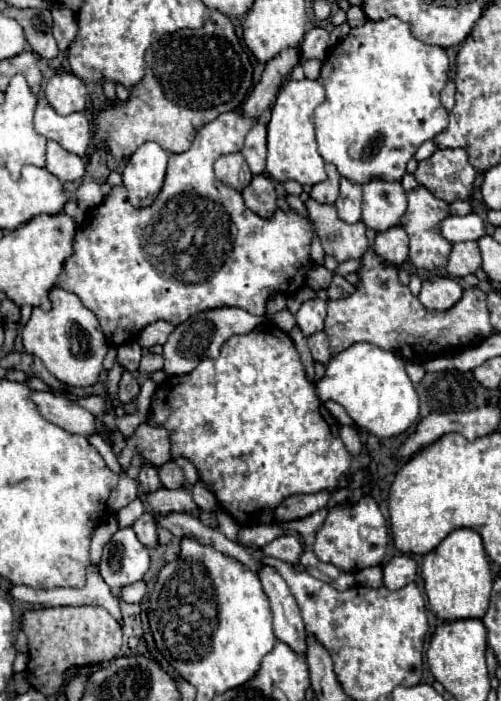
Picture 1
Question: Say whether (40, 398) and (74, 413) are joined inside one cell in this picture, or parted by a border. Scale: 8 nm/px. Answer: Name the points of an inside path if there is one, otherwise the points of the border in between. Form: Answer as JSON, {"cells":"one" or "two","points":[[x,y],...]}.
{"cells":"one","points":[[63,410]]}

